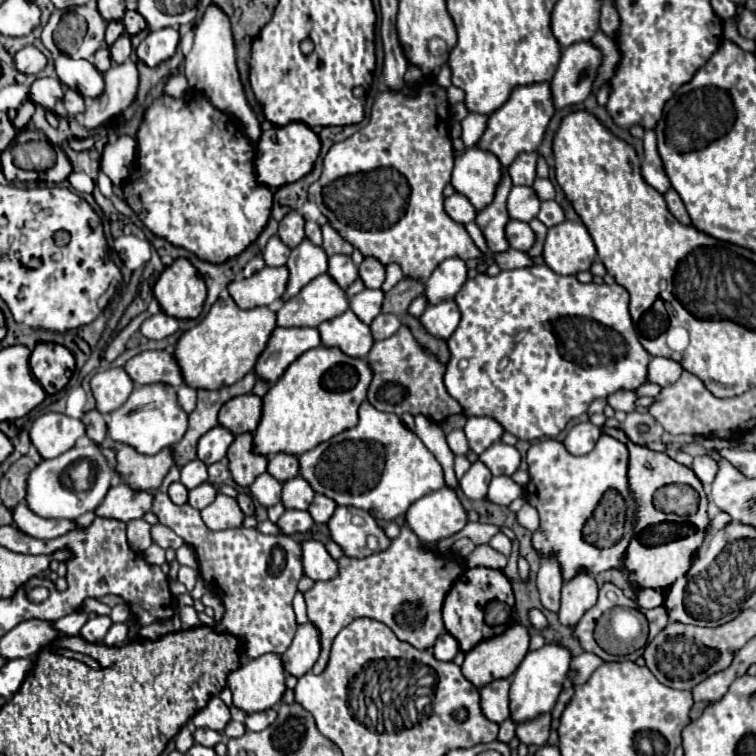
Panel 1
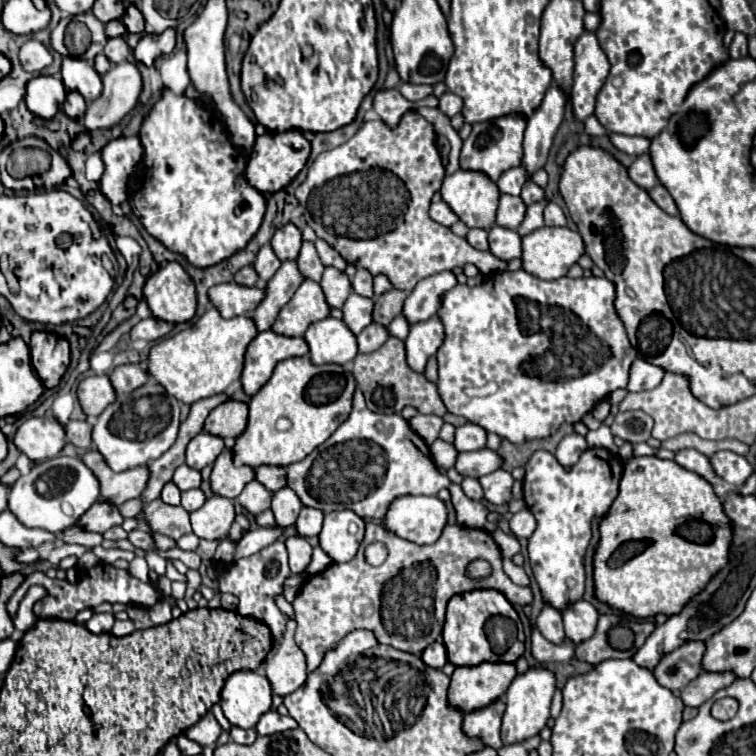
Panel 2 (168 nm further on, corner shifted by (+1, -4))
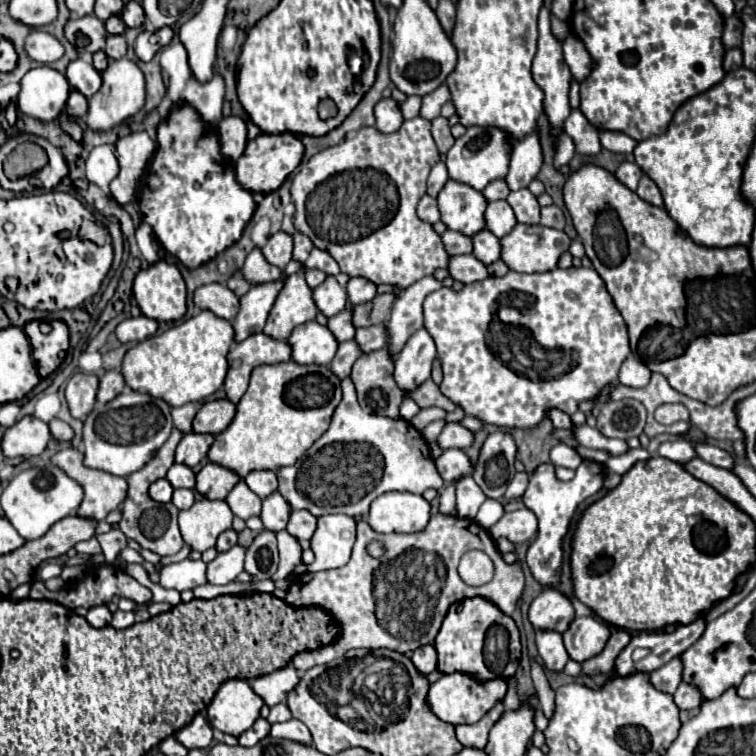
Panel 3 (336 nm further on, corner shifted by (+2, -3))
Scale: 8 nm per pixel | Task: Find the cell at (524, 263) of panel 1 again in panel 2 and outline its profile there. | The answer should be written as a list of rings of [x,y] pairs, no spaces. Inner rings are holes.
[[[410,110],[410,112],[406,112],[404,116],[402,116],[402,120],[400,120],[400,124],[398,124],[398,128],[390,128],[390,126],[386,126],[386,124],[382,124],[382,120],[374,120],[374,122],[364,122],[362,124],[362,128],[348,140],[348,142],[344,142],[344,144],[340,144],[340,146],[336,146],[336,148],[332,148],[332,150],[328,150],[328,152],[322,152],[314,162],[312,162],[312,166],[308,168],[308,174],[306,174],[306,180],[296,188],[296,198],[298,198],[298,202],[300,202],[300,206],[302,206],[302,210],[304,210],[304,220],[306,220],[306,224],[318,234],[318,238],[322,238],[324,242],[328,242],[348,264],[352,264],[354,268],[364,268],[364,270],[368,270],[372,276],[378,276],[378,274],[384,274],[390,282],[392,282],[392,288],[398,288],[398,290],[404,290],[404,292],[410,292],[420,280],[424,280],[424,278],[428,278],[428,276],[432,276],[432,274],[438,274],[438,272],[444,272],[444,270],[452,270],[452,268],[456,268],[456,266],[464,266],[464,264],[476,264],[478,268],[480,268],[480,272],[482,274],[490,274],[490,272],[502,272],[502,270],[506,270],[506,262],[502,262],[502,260],[498,260],[496,256],[492,256],[490,252],[478,252],[478,250],[474,250],[474,248],[470,248],[470,244],[466,244],[466,240],[464,238],[460,238],[460,236],[454,236],[452,234],[452,230],[450,228],[446,228],[446,226],[442,226],[442,224],[438,224],[438,222],[434,222],[434,220],[430,220],[430,216],[428,216],[428,208],[430,208],[430,200],[432,200],[432,196],[434,196],[434,192],[436,190],[440,190],[440,184],[442,184],[442,180],[444,180],[444,166],[442,166],[442,158],[440,158],[440,152],[438,152],[438,146],[436,146],[436,132],[434,132],[434,128],[432,128],[432,124],[426,120],[426,118],[422,118],[416,110]],[[386,172],[392,172],[394,176],[398,176],[402,182],[404,182],[404,188],[406,188],[406,196],[404,198],[400,198],[400,194],[396,194],[394,190],[394,186],[392,188],[388,188],[388,184],[386,184]]]

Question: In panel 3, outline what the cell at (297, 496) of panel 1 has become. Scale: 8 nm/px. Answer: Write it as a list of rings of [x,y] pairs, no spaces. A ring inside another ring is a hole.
[[[275,491],[273,495],[263,499],[263,511],[261,511],[261,519],[265,529],[277,533],[285,529],[285,523],[289,521],[289,503],[285,503],[283,495],[279,491]]]

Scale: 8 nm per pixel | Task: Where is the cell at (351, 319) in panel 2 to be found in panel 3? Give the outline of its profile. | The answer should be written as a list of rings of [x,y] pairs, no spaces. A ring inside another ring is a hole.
[[[345,307],[341,313],[333,315],[327,323],[327,327],[331,329],[331,333],[337,337],[337,341],[349,341],[355,335],[355,327],[353,327],[353,311],[349,307]]]

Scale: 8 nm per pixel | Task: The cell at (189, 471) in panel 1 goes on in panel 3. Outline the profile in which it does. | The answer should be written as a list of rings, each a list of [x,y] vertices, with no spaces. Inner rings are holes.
[[[175,463],[167,473],[167,481],[173,485],[173,489],[179,489],[179,487],[193,489],[195,487],[195,473],[189,467]]]

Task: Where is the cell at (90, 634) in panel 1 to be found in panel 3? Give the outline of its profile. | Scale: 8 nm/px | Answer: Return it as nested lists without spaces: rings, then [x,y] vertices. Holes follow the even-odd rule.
[[[101,605],[101,607],[91,607],[89,613],[87,613],[87,621],[89,621],[89,625],[93,625],[93,627],[105,627],[105,625],[111,623],[111,611],[109,611],[105,605]]]

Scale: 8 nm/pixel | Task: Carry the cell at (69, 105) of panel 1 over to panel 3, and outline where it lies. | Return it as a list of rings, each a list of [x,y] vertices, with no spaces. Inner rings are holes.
[[[71,91],[67,99],[67,113],[71,117],[85,117],[87,115],[87,99],[79,91]]]

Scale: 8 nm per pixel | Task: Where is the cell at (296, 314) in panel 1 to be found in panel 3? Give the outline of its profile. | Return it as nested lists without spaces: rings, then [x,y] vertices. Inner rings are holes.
[[[301,273],[289,275],[283,291],[279,293],[269,313],[263,333],[267,333],[273,339],[287,341],[297,325],[313,321],[315,315],[317,315],[317,305],[313,303],[313,291],[307,285],[305,277]]]

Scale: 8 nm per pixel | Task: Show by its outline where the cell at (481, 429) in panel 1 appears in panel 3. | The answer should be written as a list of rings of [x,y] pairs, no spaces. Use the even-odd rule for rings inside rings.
[[[447,423],[445,429],[443,429],[443,433],[439,435],[437,443],[443,449],[453,449],[453,447],[457,447],[457,449],[469,449],[473,445],[473,439],[475,439],[473,433],[467,427],[463,427],[461,423]]]

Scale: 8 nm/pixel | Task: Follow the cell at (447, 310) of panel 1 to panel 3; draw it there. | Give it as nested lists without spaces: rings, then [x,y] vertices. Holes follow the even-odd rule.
[[[425,329],[415,331],[395,359],[395,381],[401,389],[411,391],[431,377],[435,343]]]

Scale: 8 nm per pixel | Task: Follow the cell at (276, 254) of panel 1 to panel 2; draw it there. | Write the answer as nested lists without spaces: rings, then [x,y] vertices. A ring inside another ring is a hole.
[[[266,244],[258,250],[258,256],[254,260],[254,270],[262,282],[268,282],[276,274],[276,270],[280,268],[280,264],[282,262],[274,256],[274,250]]]

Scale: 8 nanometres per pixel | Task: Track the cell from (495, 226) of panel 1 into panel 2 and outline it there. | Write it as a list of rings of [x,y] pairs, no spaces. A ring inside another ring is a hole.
[[[472,228],[466,234],[466,242],[476,250],[488,250],[488,232],[482,228]]]

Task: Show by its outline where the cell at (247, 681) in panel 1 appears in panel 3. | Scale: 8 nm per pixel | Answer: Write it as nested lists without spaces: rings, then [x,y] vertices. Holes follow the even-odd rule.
[[[229,679],[215,693],[207,707],[209,725],[229,735],[241,735],[257,719],[263,699],[253,691],[247,679]]]

